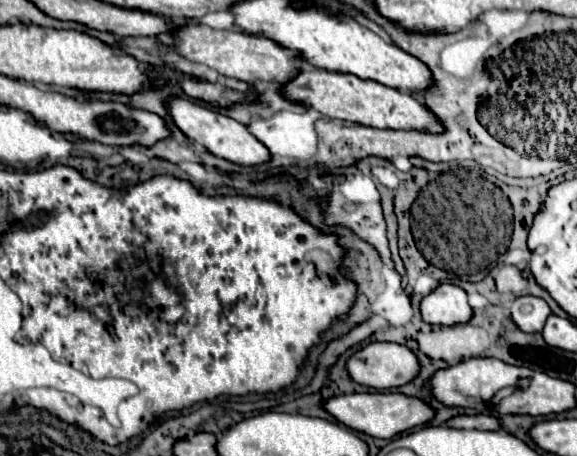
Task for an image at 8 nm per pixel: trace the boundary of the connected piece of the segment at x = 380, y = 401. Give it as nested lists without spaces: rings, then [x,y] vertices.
[[[373,392],[373,394],[345,394],[345,396],[335,396],[335,398],[329,398],[325,402],[325,410],[329,414],[333,414],[339,422],[343,422],[345,426],[353,428],[353,430],[359,430],[359,432],[365,432],[373,438],[385,438],[385,440],[391,440],[393,436],[401,434],[401,432],[407,432],[415,426],[421,426],[421,424],[427,424],[435,418],[435,410],[419,400],[419,398],[413,398],[413,396],[403,396],[403,394],[381,394],[381,392]]]

